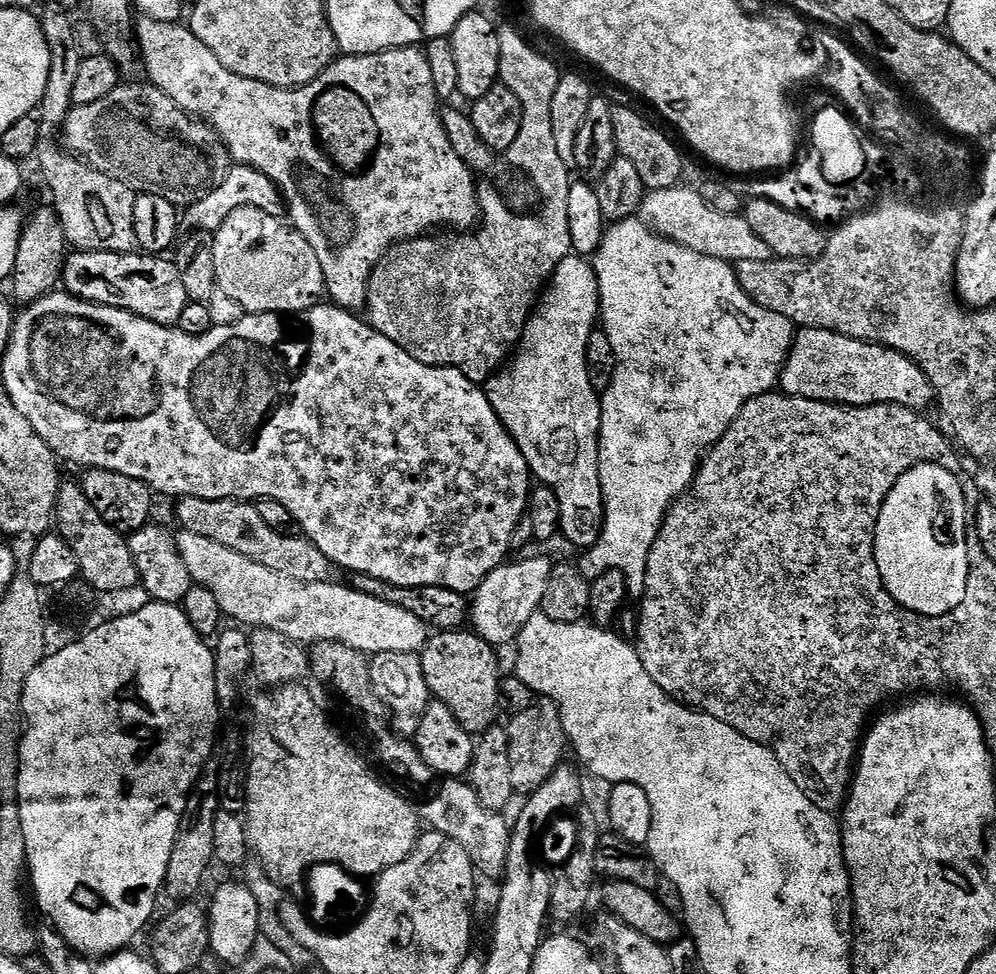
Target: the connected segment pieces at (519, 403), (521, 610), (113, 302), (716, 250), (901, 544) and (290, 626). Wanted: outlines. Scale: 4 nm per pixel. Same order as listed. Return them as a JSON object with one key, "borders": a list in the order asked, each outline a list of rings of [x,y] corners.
{"borders":[[[[579,254],[562,258],[562,262],[558,262],[551,280],[548,281],[542,295],[539,297],[536,307],[532,309],[531,316],[528,317],[524,332],[520,336],[520,343],[516,345],[514,355],[507,365],[507,368],[509,367],[508,372],[504,372],[505,370],[497,371],[483,385],[490,406],[498,414],[498,418],[504,424],[504,429],[514,438],[518,450],[522,450],[522,458],[526,458],[529,472],[543,487],[554,491],[554,494],[557,495],[561,537],[564,536],[572,545],[580,547],[580,550],[587,550],[596,544],[597,538],[600,536],[600,527],[603,524],[604,516],[604,495],[601,493],[600,482],[600,423],[602,422],[600,402],[602,396],[601,393],[594,390],[594,386],[590,386],[590,374],[586,366],[586,342],[590,342],[590,334],[597,327],[599,315],[600,291],[598,290],[595,267],[589,261],[587,264]]],[[[532,556],[529,560],[512,563],[505,562],[494,569],[476,587],[470,600],[471,627],[477,636],[493,646],[511,645],[526,626],[526,622],[530,622],[532,615],[541,611],[546,586],[550,582],[550,574],[554,567],[553,561],[548,561],[544,556]]],[[[73,251],[64,261],[63,291],[69,292],[72,296],[79,298],[79,300],[85,300],[91,304],[121,308],[127,312],[138,314],[147,320],[152,320],[156,324],[175,326],[178,318],[182,318],[182,310],[190,302],[186,294],[186,286],[182,286],[179,268],[176,267],[171,259],[161,258],[156,254],[136,255],[132,252]]],[[[684,187],[648,192],[640,204],[639,219],[667,240],[678,242],[690,250],[698,250],[698,254],[706,254],[710,258],[729,262],[773,259],[766,242],[762,242],[762,238],[758,238],[754,230],[750,230],[750,222],[743,215],[718,214],[718,210],[710,210],[710,206],[706,206],[695,187]]],[[[921,462],[913,464],[910,470],[906,470],[906,474],[902,474],[898,478],[898,482],[894,482],[894,486],[890,490],[890,494],[886,494],[886,498],[882,502],[882,510],[878,514],[878,522],[876,523],[876,537],[874,538],[874,558],[878,562],[878,574],[882,574],[882,582],[886,586],[886,590],[894,597],[896,601],[906,610],[917,612],[923,616],[945,616],[954,610],[958,610],[962,598],[966,598],[966,582],[968,581],[968,545],[970,543],[970,508],[968,512],[968,500],[964,497],[964,488],[960,485],[960,480],[948,468],[943,468],[940,464],[932,464],[936,462]]],[[[183,530],[177,533],[174,536],[176,549],[186,564],[186,570],[190,570],[192,583],[206,586],[206,590],[210,590],[210,594],[214,594],[218,601],[221,613],[227,619],[229,616],[232,619],[229,621],[237,625],[249,629],[278,630],[278,634],[286,634],[286,638],[299,640],[305,646],[318,644],[321,640],[333,640],[372,656],[387,652],[419,653],[430,639],[428,625],[422,622],[422,618],[414,618],[414,614],[402,606],[394,606],[390,602],[382,602],[382,598],[362,594],[347,583],[298,582],[294,578],[286,578],[286,574],[278,570],[270,570],[270,566],[262,566],[262,562],[254,562],[254,558],[246,558],[246,554],[238,554],[238,550],[230,550],[230,546],[222,546],[222,542],[213,542],[211,538],[202,538],[202,534],[190,534]]]]}

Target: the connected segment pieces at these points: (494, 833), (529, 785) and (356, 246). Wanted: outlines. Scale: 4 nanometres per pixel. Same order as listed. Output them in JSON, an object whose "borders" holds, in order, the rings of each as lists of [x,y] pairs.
{"borders":[[[[448,778],[432,796],[429,804],[419,805],[418,815],[431,831],[446,834],[471,858],[481,877],[503,877],[507,852],[510,850],[512,829],[507,815],[492,812],[478,798],[471,783],[460,778]]],[[[536,698],[533,699],[529,708],[515,713],[511,719],[512,724],[507,725],[508,745],[510,746],[510,782],[514,782],[517,793],[531,794],[539,790],[542,782],[546,782],[546,778],[550,778],[550,774],[554,774],[556,768],[561,767],[563,760],[560,759],[564,756],[564,748],[566,752],[566,737],[562,726],[562,718],[558,706],[553,700]]],[[[140,18],[134,24],[134,40],[138,45],[138,56],[142,68],[148,71],[147,79],[156,88],[162,89],[168,95],[169,101],[179,111],[187,112],[189,116],[205,123],[216,131],[218,139],[228,147],[228,155],[236,164],[245,164],[270,178],[280,189],[281,197],[286,205],[290,223],[297,232],[314,246],[314,254],[318,254],[318,263],[322,266],[324,287],[331,303],[349,310],[360,310],[365,307],[368,299],[368,280],[388,249],[401,240],[412,240],[415,236],[431,233],[433,230],[444,230],[449,224],[452,230],[472,230],[477,227],[480,215],[480,197],[478,195],[477,177],[471,167],[464,164],[465,157],[457,152],[452,144],[450,132],[444,129],[444,120],[440,117],[440,104],[434,86],[434,74],[430,74],[430,62],[427,51],[419,47],[387,48],[384,52],[375,52],[373,56],[345,56],[333,60],[332,64],[314,82],[303,84],[301,88],[275,88],[266,82],[258,82],[250,78],[242,78],[234,74],[234,70],[226,70],[218,58],[214,58],[214,50],[206,46],[193,34],[191,27],[177,22],[154,22]]]]}

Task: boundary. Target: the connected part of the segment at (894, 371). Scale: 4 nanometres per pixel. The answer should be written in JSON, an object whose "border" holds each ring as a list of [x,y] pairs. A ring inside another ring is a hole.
{"border":[[[800,328],[780,370],[778,388],[783,395],[810,398],[827,404],[861,408],[871,404],[897,404],[921,410],[933,407],[936,391],[926,374],[898,350],[871,344],[825,328]]]}

